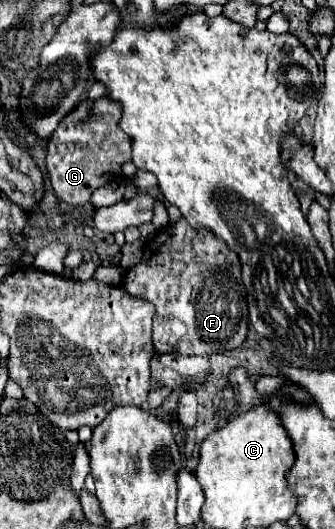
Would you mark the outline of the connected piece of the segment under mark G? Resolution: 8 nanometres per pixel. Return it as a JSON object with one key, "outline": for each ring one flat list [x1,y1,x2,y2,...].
{"outline":[[107,97,91,103,85,99,79,107,75,107,55,129,49,139,47,153,47,169,57,197,69,205,85,205,89,203,93,191,111,181,111,171,115,171,115,163,131,161,129,157,129,137,117,129,117,121,121,117,121,107,113,105]]}

